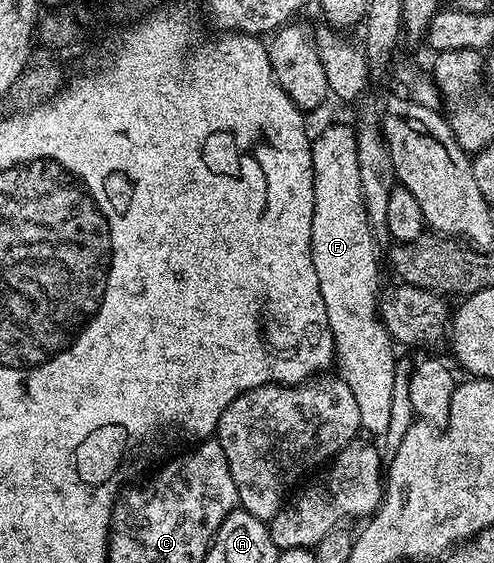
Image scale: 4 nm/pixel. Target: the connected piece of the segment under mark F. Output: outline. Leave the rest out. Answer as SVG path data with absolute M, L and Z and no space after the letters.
M350 124L348 125L328 125L320 134L311 138L312 142L312 174L314 175L314 219L312 220L312 262L314 263L314 271L318 275L318 287L322 291L322 303L326 303L326 319L330 319L330 331L334 339L334 347L336 355L335 364L340 364L338 370L339 376L350 387L350 391L354 394L354 403L358 403L358 415L360 416L360 427L365 434L373 433L379 435L386 431L386 427L390 427L390 406L394 399L394 379L398 372L396 366L396 357L392 354L394 342L389 337L384 327L383 321L380 319L378 312L378 298L382 293L382 284L380 285L380 265L376 262L376 252L378 246L376 240L372 237L370 231L370 223L366 215L366 207L362 199L362 183L358 183L358 147L356 146L356 131Z

